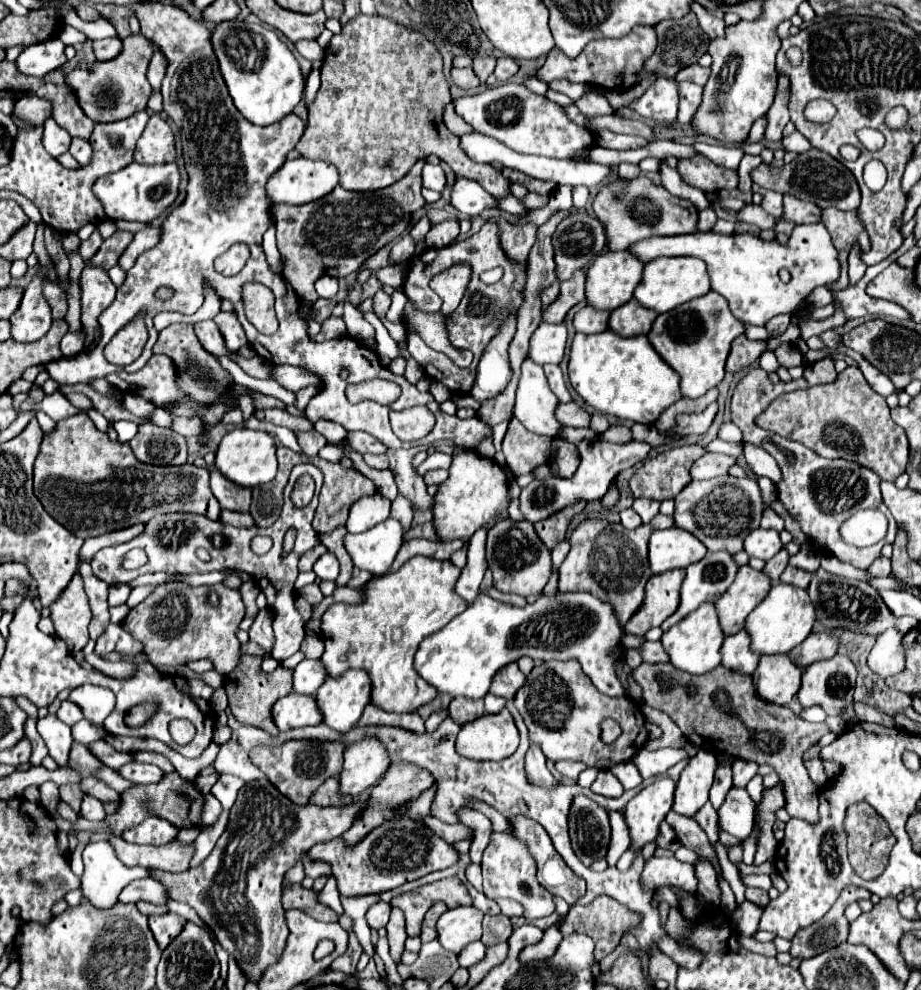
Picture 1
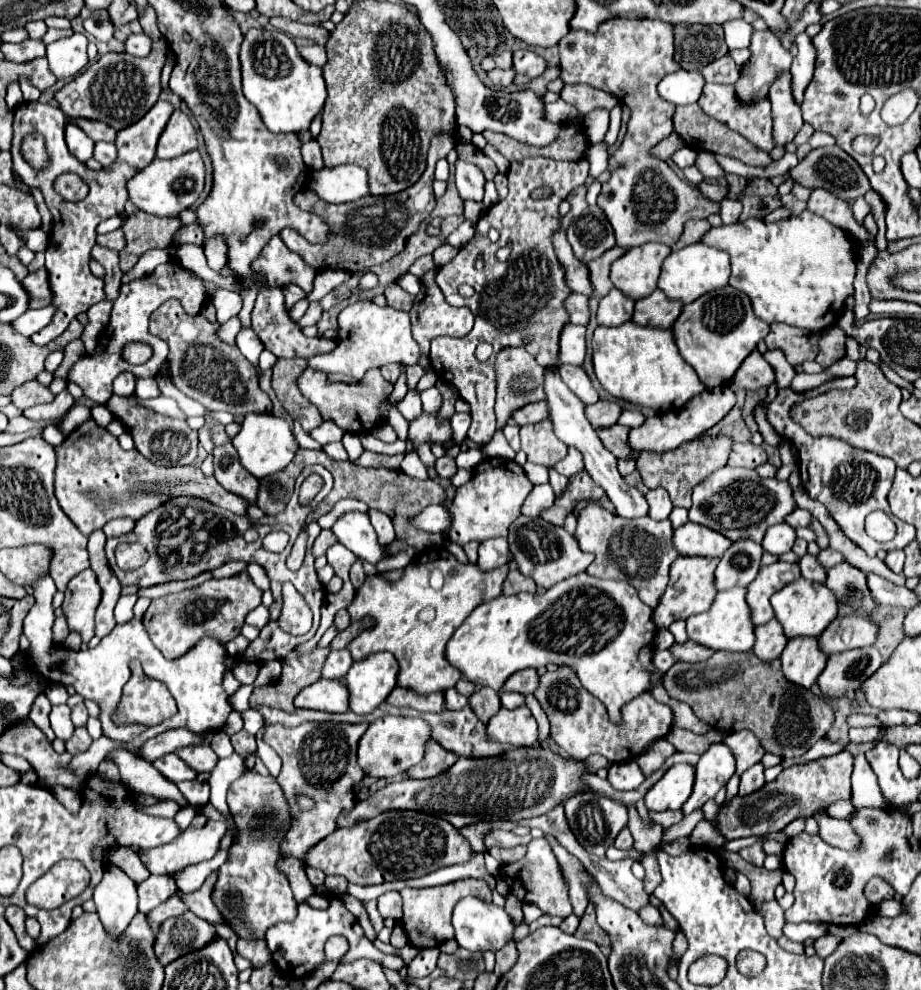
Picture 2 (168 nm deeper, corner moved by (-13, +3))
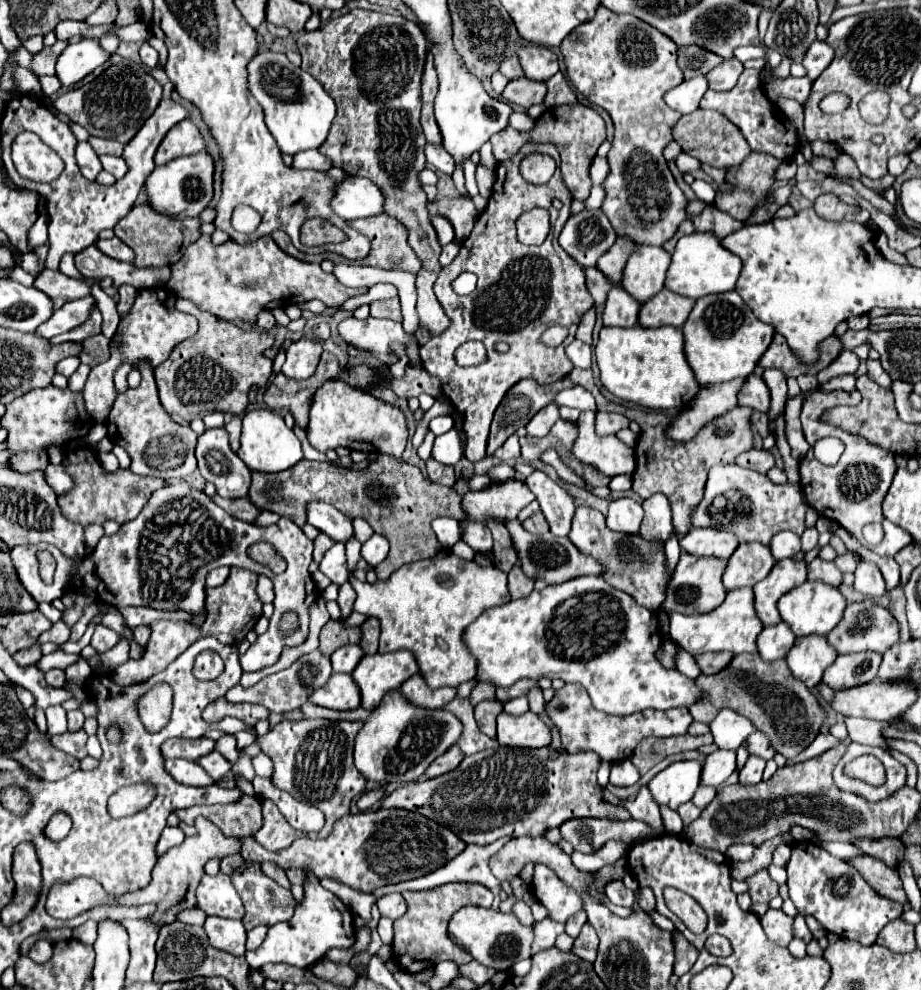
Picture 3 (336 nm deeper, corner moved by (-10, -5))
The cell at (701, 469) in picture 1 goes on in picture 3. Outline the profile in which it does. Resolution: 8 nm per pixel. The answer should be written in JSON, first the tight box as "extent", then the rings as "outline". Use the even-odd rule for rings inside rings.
{"extent":[736,450,774,474],"outline":[[[748,450],[736,458],[736,464],[766,474],[774,466],[774,456],[766,450]]]}

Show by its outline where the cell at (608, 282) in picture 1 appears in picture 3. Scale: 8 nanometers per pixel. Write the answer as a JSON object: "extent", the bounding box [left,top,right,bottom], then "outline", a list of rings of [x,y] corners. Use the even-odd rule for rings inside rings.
{"extent":[622,246,670,304],"outline":[[[638,246],[628,258],[622,276],[622,288],[644,304],[664,288],[664,276],[670,266],[670,254],[658,246]]]}

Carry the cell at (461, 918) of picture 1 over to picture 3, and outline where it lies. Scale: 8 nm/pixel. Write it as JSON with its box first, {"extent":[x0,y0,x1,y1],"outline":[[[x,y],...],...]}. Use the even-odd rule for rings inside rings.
{"extent":[448,906,534,970],"outline":[[[482,906],[460,908],[450,918],[448,934],[452,942],[456,942],[462,950],[466,950],[476,962],[494,970],[508,970],[512,964],[530,958],[530,944],[534,938],[532,928],[522,926],[514,914],[504,914],[500,910],[482,908]]]}

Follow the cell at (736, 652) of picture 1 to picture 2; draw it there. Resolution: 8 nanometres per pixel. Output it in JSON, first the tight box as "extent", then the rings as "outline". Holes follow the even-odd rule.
{"extent":[753,618,787,660],"outline":[[[773,618],[771,622],[755,628],[755,646],[753,652],[763,660],[775,660],[781,656],[783,648],[787,646],[787,636],[783,632],[783,626]]]}

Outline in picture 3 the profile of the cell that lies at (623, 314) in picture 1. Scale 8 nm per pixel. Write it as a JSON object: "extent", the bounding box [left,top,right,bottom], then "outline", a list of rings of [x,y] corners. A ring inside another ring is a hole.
{"extent":[638,288,692,328],"outline":[[[664,288],[646,304],[642,304],[638,324],[644,328],[660,328],[666,324],[680,328],[686,322],[692,306],[692,298],[682,298],[680,294],[674,294]]]}

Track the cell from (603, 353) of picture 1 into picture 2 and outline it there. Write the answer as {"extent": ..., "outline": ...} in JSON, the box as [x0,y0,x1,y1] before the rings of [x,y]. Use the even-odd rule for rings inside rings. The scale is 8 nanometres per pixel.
{"extent":[593,322,705,412],"outline":[[[625,322],[621,326],[613,326],[613,328],[597,326],[597,330],[593,334],[593,366],[595,366],[597,380],[609,394],[613,394],[615,398],[627,400],[631,404],[647,406],[647,408],[653,408],[659,412],[679,410],[695,394],[701,394],[705,390],[703,382],[697,378],[697,372],[681,358],[671,328],[637,326],[635,322]]]}

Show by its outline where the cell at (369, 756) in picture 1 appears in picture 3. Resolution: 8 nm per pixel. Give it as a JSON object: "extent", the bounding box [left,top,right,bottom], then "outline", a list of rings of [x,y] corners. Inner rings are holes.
{"extent":[354,690,462,784],"outline":[[[394,690],[382,700],[358,732],[354,764],[366,780],[376,780],[380,784],[406,784],[418,780],[424,770],[458,740],[460,730],[462,724],[454,714],[446,710],[418,708]]]}

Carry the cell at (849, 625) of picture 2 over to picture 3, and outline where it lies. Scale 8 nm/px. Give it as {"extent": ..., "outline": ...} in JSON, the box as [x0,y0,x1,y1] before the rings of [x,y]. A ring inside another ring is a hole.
{"extent":[826,600,898,654],"outline":[[[864,600],[864,602],[846,606],[842,622],[828,632],[826,640],[834,650],[838,650],[838,654],[848,654],[848,652],[880,652],[882,654],[892,644],[898,642],[898,624],[886,608],[880,608],[870,600]]]}

